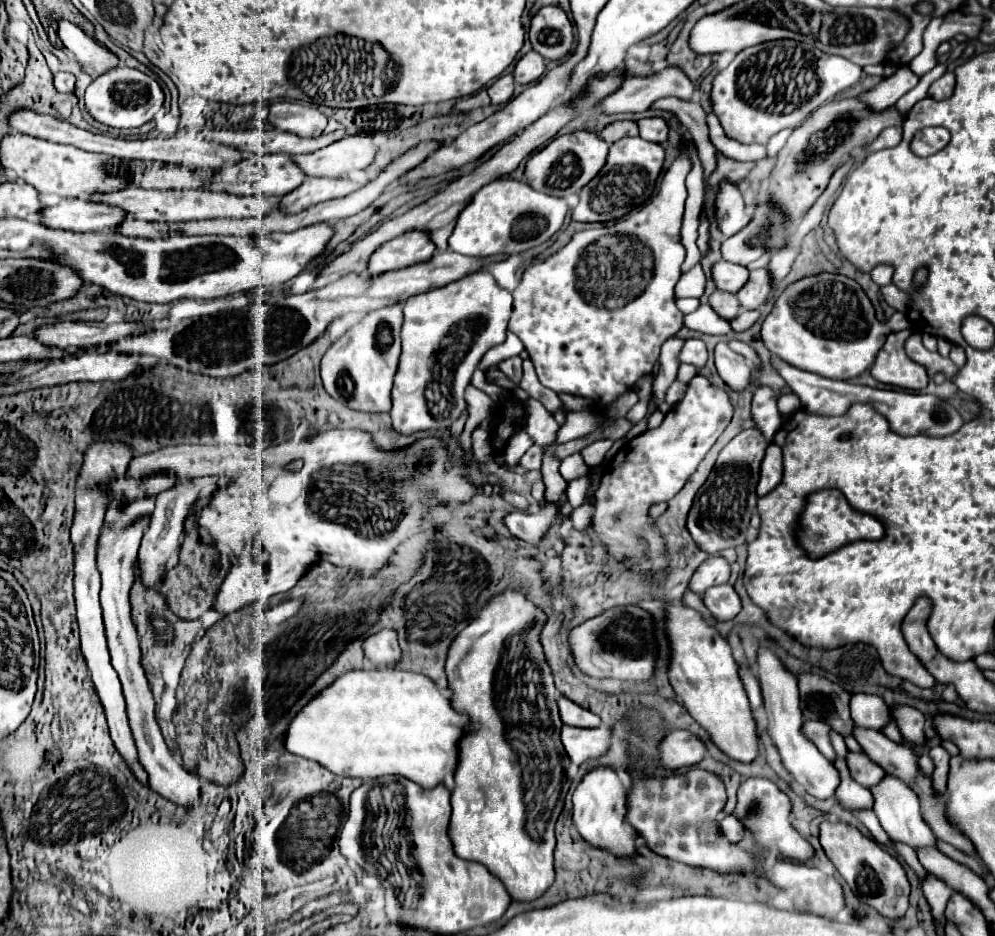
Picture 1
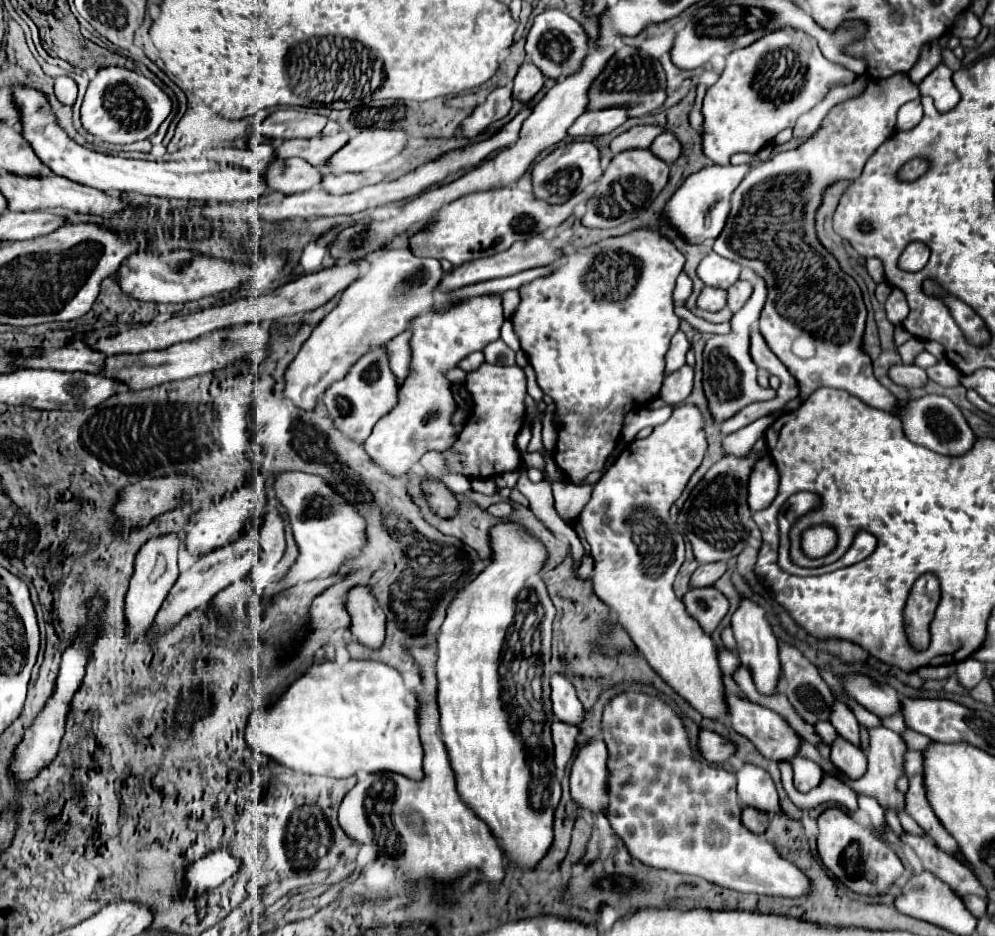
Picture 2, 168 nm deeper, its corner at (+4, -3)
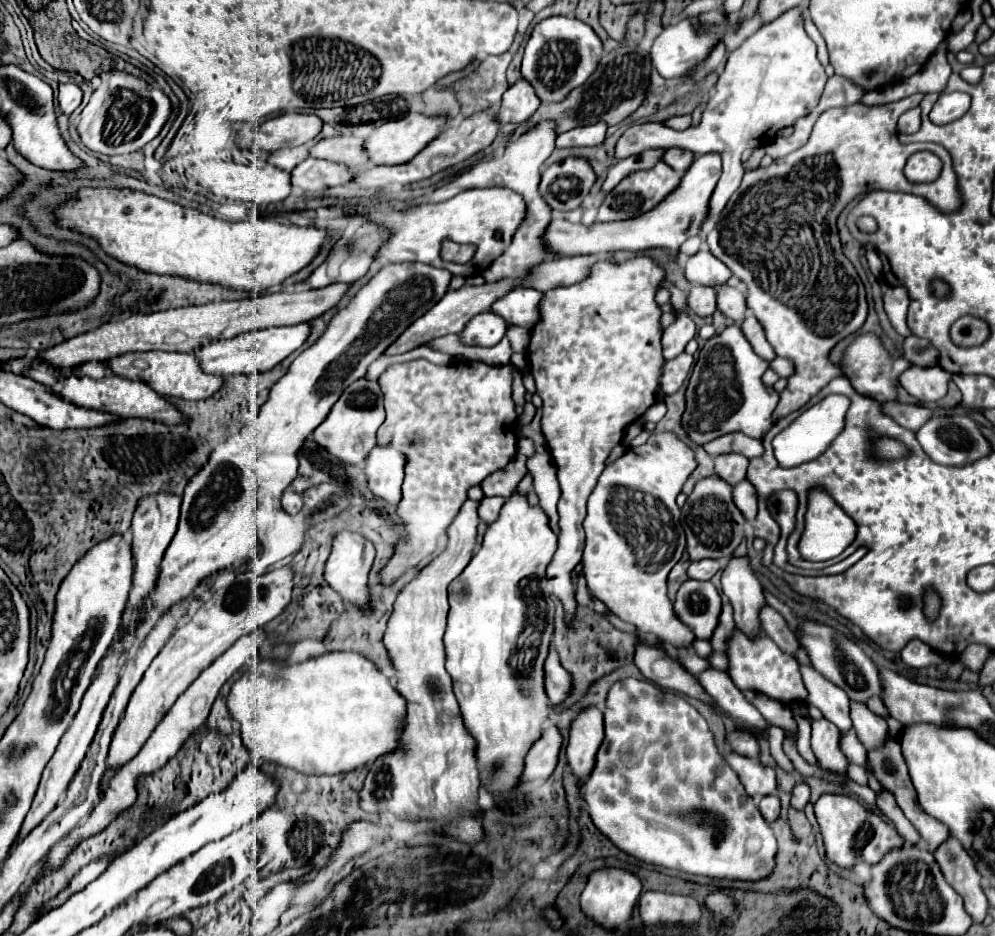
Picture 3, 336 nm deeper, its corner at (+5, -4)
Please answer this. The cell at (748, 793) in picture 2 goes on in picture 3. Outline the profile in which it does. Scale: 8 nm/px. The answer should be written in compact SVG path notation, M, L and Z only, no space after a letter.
M734 752L726 756L726 762L740 776L740 782L744 784L748 796L760 798L760 796L776 794L776 774L770 766L762 766L756 758L738 756Z

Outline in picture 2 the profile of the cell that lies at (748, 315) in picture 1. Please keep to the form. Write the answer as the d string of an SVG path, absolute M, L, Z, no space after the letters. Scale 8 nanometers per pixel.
M723 307L721 311L717 311L717 313L709 313L709 311L703 311L703 309L691 309L697 317L703 317L703 319L707 319L707 321L711 321L711 323L725 323L725 321L731 321L731 317L733 317L733 313L729 311L729 307Z

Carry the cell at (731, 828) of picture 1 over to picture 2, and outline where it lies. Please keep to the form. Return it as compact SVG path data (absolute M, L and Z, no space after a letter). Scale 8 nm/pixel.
M743 807L743 823L753 833L765 833L767 823L769 823L769 813L759 811L755 807Z

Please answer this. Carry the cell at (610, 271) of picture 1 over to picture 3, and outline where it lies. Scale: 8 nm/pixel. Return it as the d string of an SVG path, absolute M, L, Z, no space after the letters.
M634 256L624 262L598 260L592 266L592 276L588 276L588 280L582 280L580 284L572 284L568 288L554 288L552 292L544 292L540 302L540 320L530 334L530 372L536 380L538 396L544 400L542 432L546 436L552 460L558 468L558 482L562 490L558 502L558 550L546 569L544 592L548 596L554 594L562 602L566 620L570 620L574 608L578 606L570 574L582 560L582 520L586 516L586 500L592 494L600 472L604 470L604 460L608 458L610 450L622 442L628 424L638 420L656 402L656 388L666 364L662 356L662 312L656 304L656 292L664 280L664 266L650 256Z

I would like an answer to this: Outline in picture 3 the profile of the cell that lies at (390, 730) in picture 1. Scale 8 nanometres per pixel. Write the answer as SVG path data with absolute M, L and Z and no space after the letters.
M328 652L286 668L262 660L234 682L228 696L228 708L232 718L240 722L244 746L254 760L280 764L316 776L352 772L382 754L398 750L406 718L406 700L398 696L376 664L356 652Z

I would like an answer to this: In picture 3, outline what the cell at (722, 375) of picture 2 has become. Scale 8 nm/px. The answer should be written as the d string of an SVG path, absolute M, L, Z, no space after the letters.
M732 324L724 332L712 336L700 350L698 362L692 370L690 384L686 390L686 412L682 416L682 424L684 424L684 430L688 432L688 436L696 444L706 444L706 442L722 436L724 432L734 432L734 430L740 430L746 436L762 438L772 428L772 412L778 404L778 392L774 388L768 388L762 384L762 374L766 372L766 368L768 368L768 364L754 354L754 350L750 348L750 344L738 324Z

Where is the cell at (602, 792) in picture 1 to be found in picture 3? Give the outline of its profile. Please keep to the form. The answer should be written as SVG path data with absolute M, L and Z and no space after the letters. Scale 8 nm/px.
M598 708L582 710L572 722L570 740L566 748L568 764L578 782L584 782L590 776L602 740L604 740L602 712Z

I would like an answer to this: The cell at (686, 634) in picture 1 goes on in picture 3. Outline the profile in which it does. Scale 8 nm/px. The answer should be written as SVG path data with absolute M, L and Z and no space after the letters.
M652 432L648 442L624 452L616 462L604 468L598 484L588 498L588 514L584 518L584 532L588 528L588 544L584 546L584 574L590 592L606 604L620 620L636 626L638 632L652 634L660 644L670 646L674 652L692 648L696 636L682 620L678 620L674 606L666 594L666 578L674 564L682 558L686 548L684 530L680 528L680 508L676 506L676 496L680 494L686 478L696 468L694 450L684 444L674 432Z

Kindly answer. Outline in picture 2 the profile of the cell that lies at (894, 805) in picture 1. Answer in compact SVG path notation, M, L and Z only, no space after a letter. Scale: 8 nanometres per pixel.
M873 727L869 729L869 749L867 749L867 761L869 761L869 769L867 773L859 779L859 781L851 781L845 779L845 783L863 795L875 797L879 801L879 805L883 807L893 807L897 811L897 807L903 809L903 793L899 793L895 789L895 781L903 775L903 755L905 755L907 747L901 739L901 735L889 731L887 727Z

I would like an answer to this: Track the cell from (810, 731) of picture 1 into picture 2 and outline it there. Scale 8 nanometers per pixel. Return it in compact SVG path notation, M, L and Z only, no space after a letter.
M727 695L725 697L725 703L727 703L727 717L729 717L729 723L731 727L745 735L749 741L753 741L753 745L759 749L759 753L767 759L773 759L773 761L789 761L793 759L793 755L797 753L799 749L799 743L801 743L801 737L791 729L791 725L781 717L777 715L775 711L767 709L767 707L761 707L757 703L751 703L739 695Z

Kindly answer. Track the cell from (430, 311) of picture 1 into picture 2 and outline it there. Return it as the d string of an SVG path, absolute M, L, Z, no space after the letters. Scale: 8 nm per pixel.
M485 295L481 299L469 299L469 303L461 303L461 307L453 307L449 313L427 311L427 315L419 315L409 325L413 331L413 373L399 389L397 407L375 425L373 433L365 441L365 453L387 475L401 477L413 471L427 451L445 451L455 443L463 425L449 423L457 403L451 393L451 383L443 373L457 367L457 363L469 353L483 351L491 341L497 341L503 321L501 297Z

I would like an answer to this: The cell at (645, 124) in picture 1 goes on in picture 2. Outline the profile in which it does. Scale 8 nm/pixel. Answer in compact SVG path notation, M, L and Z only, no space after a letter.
M663 133L653 141L651 151L665 163L675 163L681 155L681 143L677 141L677 137L673 133Z

